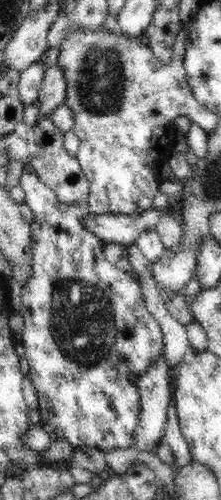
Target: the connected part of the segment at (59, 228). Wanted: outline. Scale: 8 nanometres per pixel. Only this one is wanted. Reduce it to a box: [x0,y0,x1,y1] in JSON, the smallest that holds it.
[19,163,164,453]

